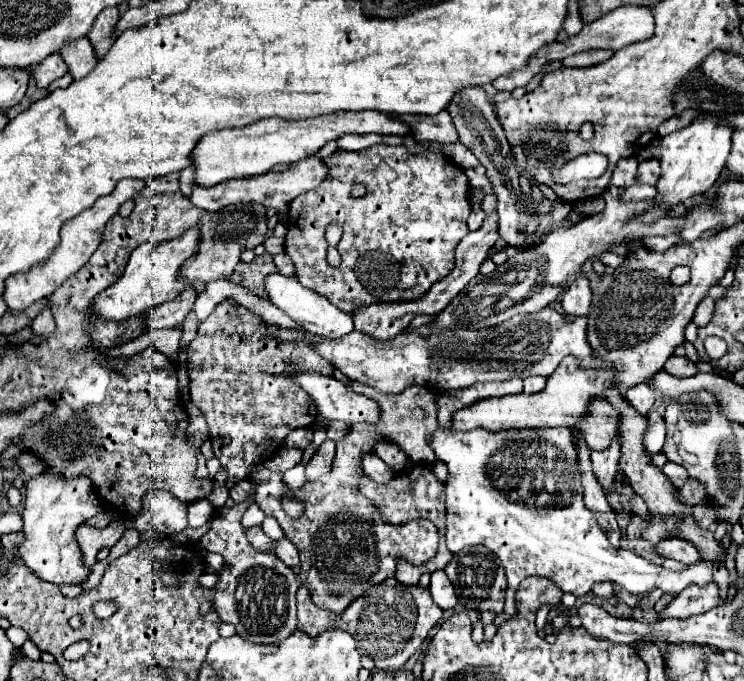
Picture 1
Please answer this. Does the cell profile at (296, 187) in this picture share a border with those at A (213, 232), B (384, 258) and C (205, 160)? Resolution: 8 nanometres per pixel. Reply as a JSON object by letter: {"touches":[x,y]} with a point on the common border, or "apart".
{"A":{"touches":[238,203]},"B":{"touches":[312,188]},"C":{"touches":[232,178]}}

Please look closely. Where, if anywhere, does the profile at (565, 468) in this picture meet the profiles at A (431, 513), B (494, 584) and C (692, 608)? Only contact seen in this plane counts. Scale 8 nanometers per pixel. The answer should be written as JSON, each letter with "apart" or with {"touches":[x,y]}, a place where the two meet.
{"A":{"touches":[444,503]},"B":{"touches":[501,566]},"C":{"touches":[696,585]}}

